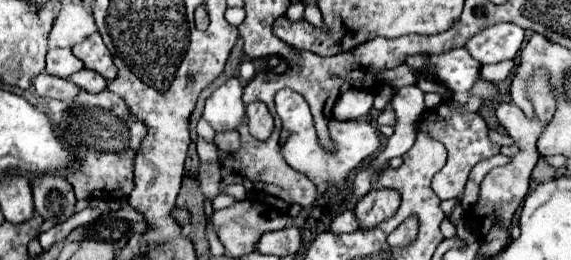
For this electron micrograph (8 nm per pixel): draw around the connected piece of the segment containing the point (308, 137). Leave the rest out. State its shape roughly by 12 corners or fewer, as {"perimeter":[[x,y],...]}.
{"perimeter":[[282,88],[276,112],[284,160],[326,192],[382,146],[364,120],[328,124],[318,144],[304,96]]}

